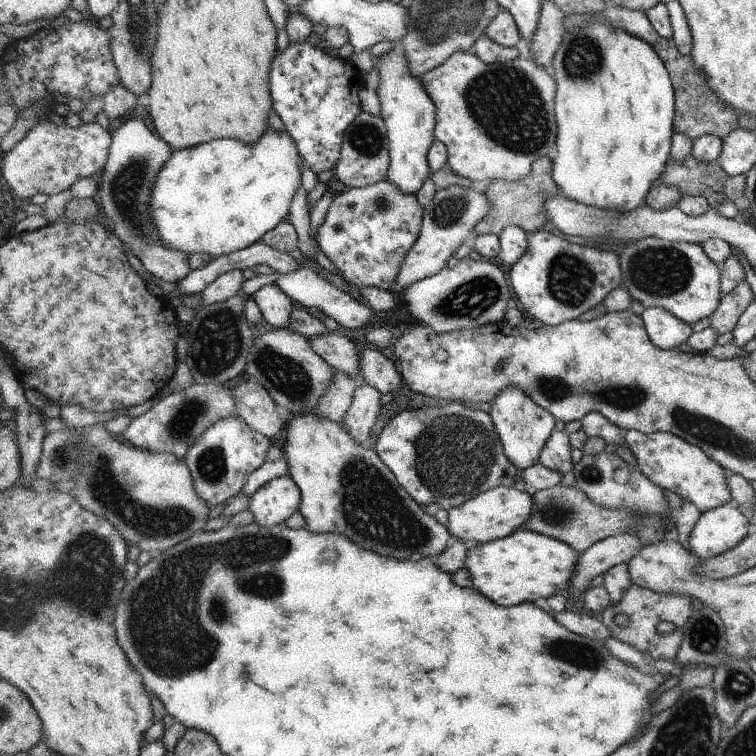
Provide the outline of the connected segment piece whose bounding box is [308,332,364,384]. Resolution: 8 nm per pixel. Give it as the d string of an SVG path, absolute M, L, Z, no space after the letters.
M334 332L308 338L312 350L317 352L328 366L338 372L346 372L357 384L364 382L360 377L360 358L356 346L344 334Z

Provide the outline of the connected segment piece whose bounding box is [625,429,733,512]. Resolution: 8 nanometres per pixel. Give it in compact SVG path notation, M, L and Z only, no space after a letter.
M626 431L625 443L632 451L639 470L657 486L676 493L684 501L690 502L700 512L733 502L726 468L702 451L694 443L679 438L672 433L661 431L646 435L642 431Z

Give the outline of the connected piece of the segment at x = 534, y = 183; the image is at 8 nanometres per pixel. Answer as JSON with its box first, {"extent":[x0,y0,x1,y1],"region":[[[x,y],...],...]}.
{"extent":[474,157,560,236],"region":[[[542,157],[532,165],[531,173],[525,179],[517,181],[491,181],[479,186],[484,196],[490,200],[492,208],[484,216],[484,220],[474,230],[474,236],[490,233],[499,235],[506,227],[519,226],[524,232],[530,233],[539,230],[548,220],[544,214],[544,202],[550,196],[560,196],[552,178],[552,159]]]}

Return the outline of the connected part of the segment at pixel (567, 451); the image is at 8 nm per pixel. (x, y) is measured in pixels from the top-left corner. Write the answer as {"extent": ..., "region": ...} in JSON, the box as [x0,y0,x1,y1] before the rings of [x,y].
{"extent":[539,432,577,476],"region":[[[555,432],[541,451],[539,464],[564,476],[573,471],[577,455],[572,451],[568,432]]]}

